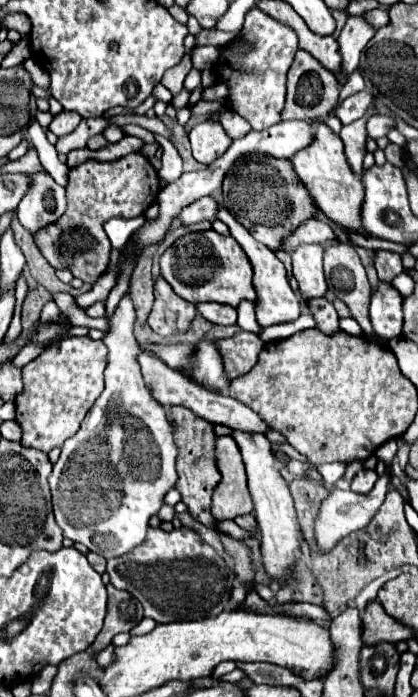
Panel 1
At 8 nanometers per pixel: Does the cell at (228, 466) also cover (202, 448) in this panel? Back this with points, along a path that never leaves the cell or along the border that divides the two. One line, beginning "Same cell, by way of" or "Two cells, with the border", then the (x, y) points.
Two cells, with the border (216, 436), (214, 457), (216, 460), (217, 468), (221, 473), (221, 481), (214, 487), (211, 502), (212, 515), (216, 521)

